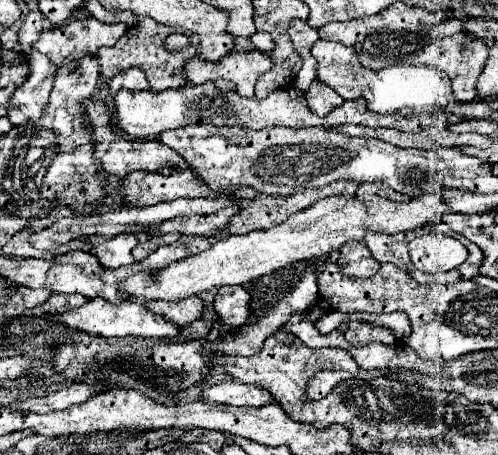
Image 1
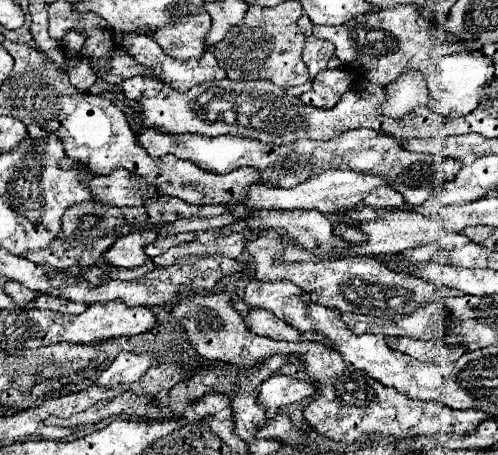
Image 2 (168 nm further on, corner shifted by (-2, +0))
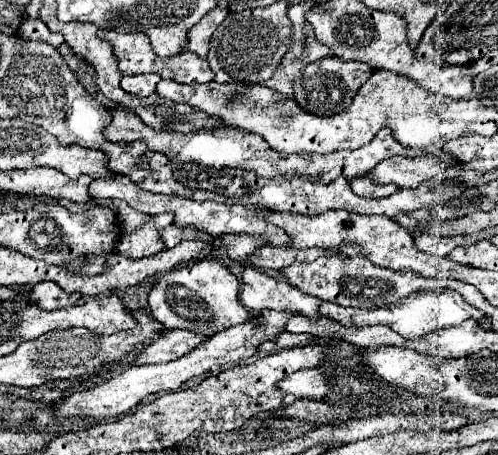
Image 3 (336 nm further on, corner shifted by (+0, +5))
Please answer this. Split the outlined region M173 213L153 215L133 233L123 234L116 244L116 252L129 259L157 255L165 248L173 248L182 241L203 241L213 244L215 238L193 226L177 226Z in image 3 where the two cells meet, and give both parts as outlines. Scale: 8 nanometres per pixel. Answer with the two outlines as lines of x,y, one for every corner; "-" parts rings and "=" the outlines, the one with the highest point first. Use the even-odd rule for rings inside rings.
173,213
153,215
147,223
133,233
123,234
116,244
116,252
129,259
140,259
157,255
165,249
162,229
175,222
=
176,224
168,225
161,232
162,240
164,240
165,248
173,248
182,241
203,241
213,244
215,238
206,231
200,231
193,226
177,226

